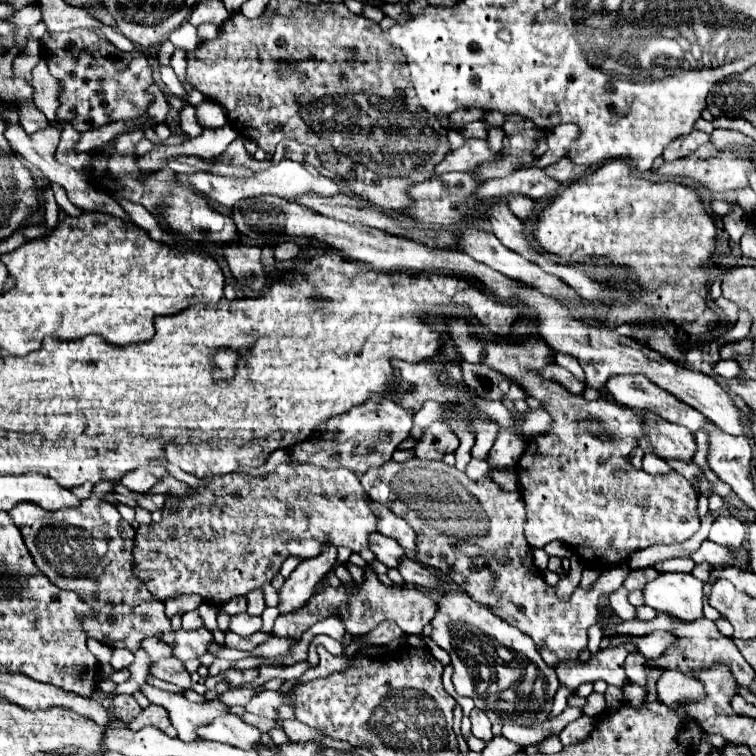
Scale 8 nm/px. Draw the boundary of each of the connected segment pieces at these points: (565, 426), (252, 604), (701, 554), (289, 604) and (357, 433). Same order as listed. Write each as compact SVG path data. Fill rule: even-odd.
M453 320L449 326L455 344L463 360L467 362L481 362L497 372L515 378L529 396L543 402L543 408L553 416L549 430L537 436L523 434L523 414L511 412L515 424L509 426L519 430L523 440L527 442L527 450L519 460L519 486L521 498L525 502L527 522L525 522L525 536L533 548L543 548L553 540L561 540L575 548L575 552L589 564L623 564L631 552L643 550L653 544L681 544L691 538L699 530L699 514L697 514L697 498L699 492L685 480L681 474L661 474L651 476L645 470L637 470L625 452L637 448L638 440L644 436L645 422L639 414L629 408L623 408L617 402L607 400L593 400L587 402L583 396L573 396L563 390L559 384L551 380L543 380L537 370L545 368L549 362L549 348L541 340L527 340L523 344L505 342L505 340L477 340L469 336L469 326L461 320Z
M251 590L245 598L247 598L247 604L249 604L247 612L249 612L249 614L253 614L253 616L261 616L261 614L263 614L263 610L267 608L267 606L265 606L265 600L263 600L263 592L261 592L261 590Z
M705 540L701 544L701 548L697 552L693 552L689 556L695 564L701 564L701 562L709 562L713 566L725 566L725 564L733 564L731 560L731 550L729 548L723 548L711 540Z
M327 544L327 548L323 548L319 556L303 560L279 590L279 604L277 604L279 614L283 616L305 606L307 600L315 594L315 586L333 568L335 560L337 560L337 548L331 548L331 544Z
M383 400L379 408L351 408L347 416L339 416L339 420L323 422L323 436L313 436L297 446L293 446L295 464L315 464L323 468L349 468L357 474L365 474L369 468L379 468L397 446L409 438L413 428L413 412L407 412L393 400Z

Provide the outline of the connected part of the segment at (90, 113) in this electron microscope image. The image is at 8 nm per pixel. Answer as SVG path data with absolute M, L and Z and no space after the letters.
M73 30L57 36L47 34L41 46L43 52L47 52L43 60L51 74L59 78L63 88L57 116L69 118L79 132L93 130L115 120L151 120L147 110L155 96L149 94L149 86L155 82L155 76L149 66L149 50L135 46L133 52L125 54L89 30Z

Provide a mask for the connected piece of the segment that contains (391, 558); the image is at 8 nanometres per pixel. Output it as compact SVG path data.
M373 532L369 536L369 550L375 554L377 560L381 560L387 568L395 568L397 562L405 556L405 550L389 536L383 536L379 532Z

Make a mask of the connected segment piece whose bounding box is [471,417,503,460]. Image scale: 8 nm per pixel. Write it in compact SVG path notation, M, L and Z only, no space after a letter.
M478 417L471 419L472 426L475 426L475 446L471 450L473 458L481 458L481 460L487 458L487 452L491 450L493 442L497 438L497 432L503 430L499 424L494 423L491 420L484 420Z

